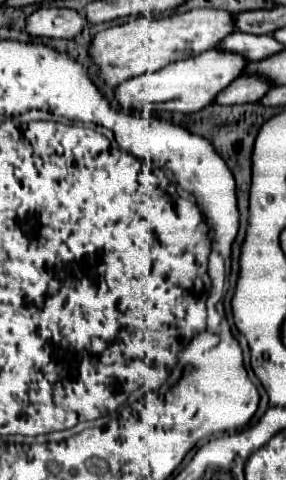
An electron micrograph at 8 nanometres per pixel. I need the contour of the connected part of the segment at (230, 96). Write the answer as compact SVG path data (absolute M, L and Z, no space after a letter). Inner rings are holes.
M244 75L244 77L234 79L224 91L220 91L220 95L216 95L216 99L212 103L216 103L216 105L256 103L268 89L270 89L270 85L264 83L264 79L254 77L254 75Z

